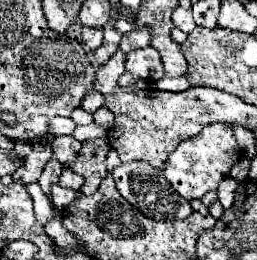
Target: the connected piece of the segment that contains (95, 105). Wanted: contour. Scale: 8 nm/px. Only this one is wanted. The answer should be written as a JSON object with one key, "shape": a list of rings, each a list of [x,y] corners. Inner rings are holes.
{"shape":[[[89,89],[89,93],[85,93],[85,97],[83,97],[83,101],[81,101],[81,107],[83,107],[87,113],[95,113],[99,107],[103,107],[103,97],[101,97],[101,93],[97,93],[95,89],[93,89],[93,91]]]}

